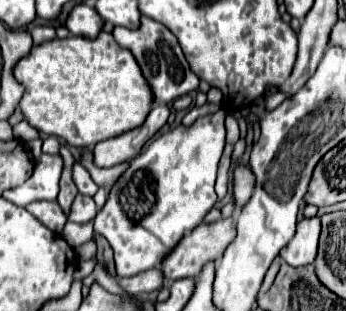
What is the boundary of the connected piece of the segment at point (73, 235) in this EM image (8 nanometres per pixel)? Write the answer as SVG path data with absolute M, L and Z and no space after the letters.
M66 222L66 226L62 228L62 238L72 246L78 248L80 244L84 244L86 240L90 240L94 236L92 232L92 222L90 224L74 224L74 222Z

